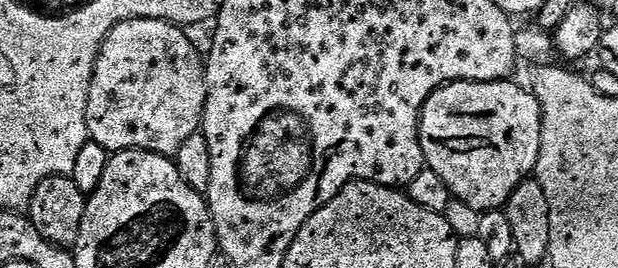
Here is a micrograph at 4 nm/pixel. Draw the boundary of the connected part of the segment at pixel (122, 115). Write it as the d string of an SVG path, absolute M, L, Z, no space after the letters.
M131 18L117 24L105 36L104 42L100 46L100 55L96 57L96 67L92 73L92 83L88 89L88 103L86 104L86 124L91 141L98 143L109 152L149 150L155 154L174 156L178 152L178 148L182 148L182 144L186 144L186 140L190 140L190 136L201 129L206 108L206 96L208 95L208 71L202 54L196 51L195 44L184 34L187 33L175 22L163 22L161 18Z

